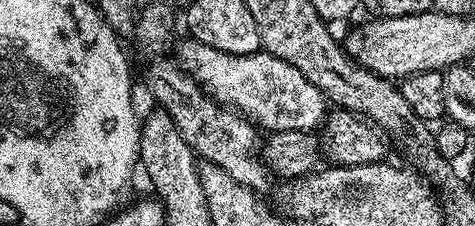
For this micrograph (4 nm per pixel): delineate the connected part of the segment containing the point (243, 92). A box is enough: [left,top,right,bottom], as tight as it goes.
[178,36,329,132]

